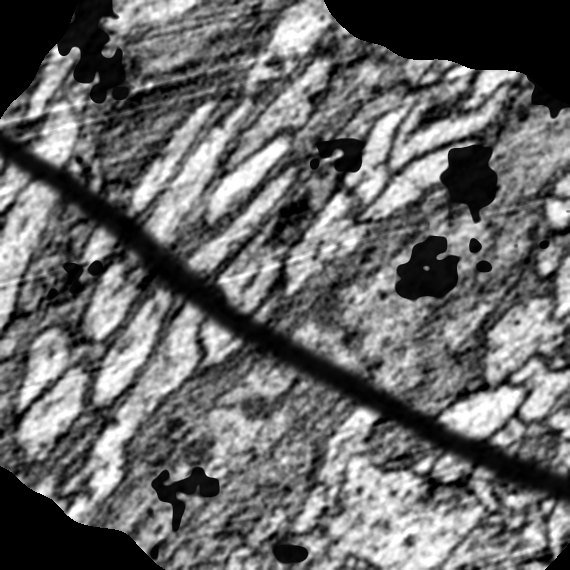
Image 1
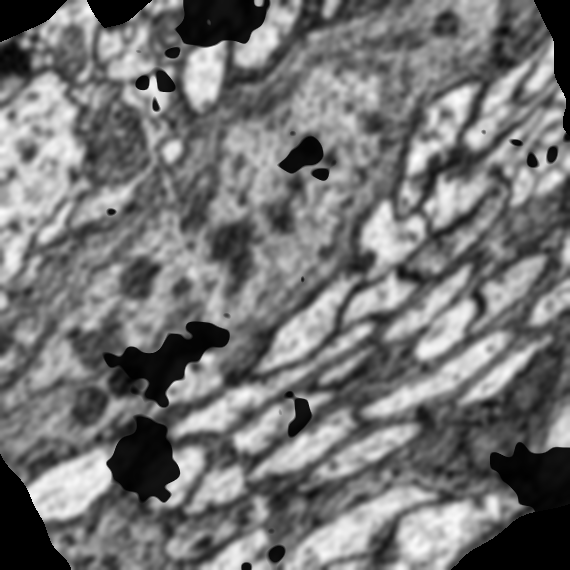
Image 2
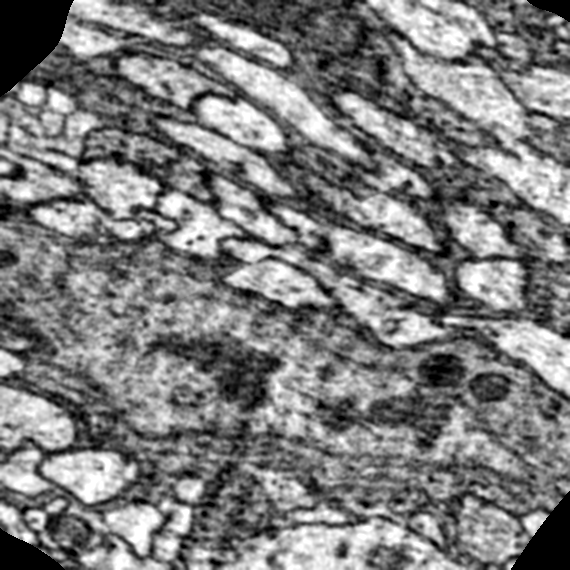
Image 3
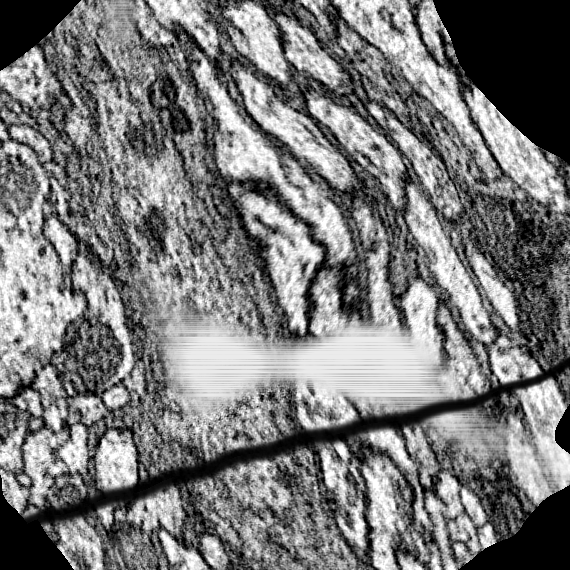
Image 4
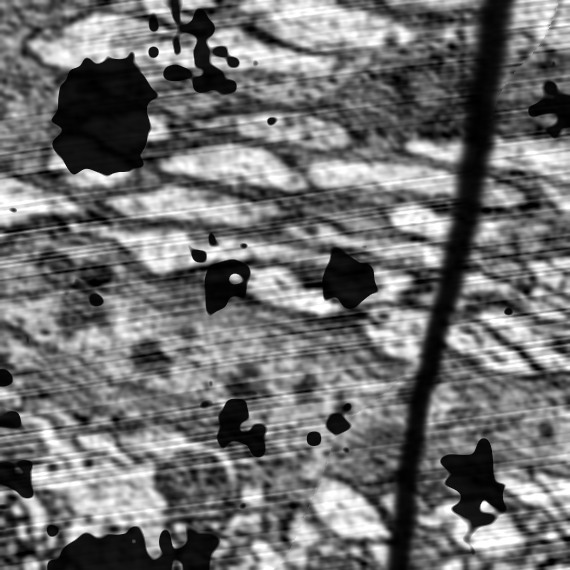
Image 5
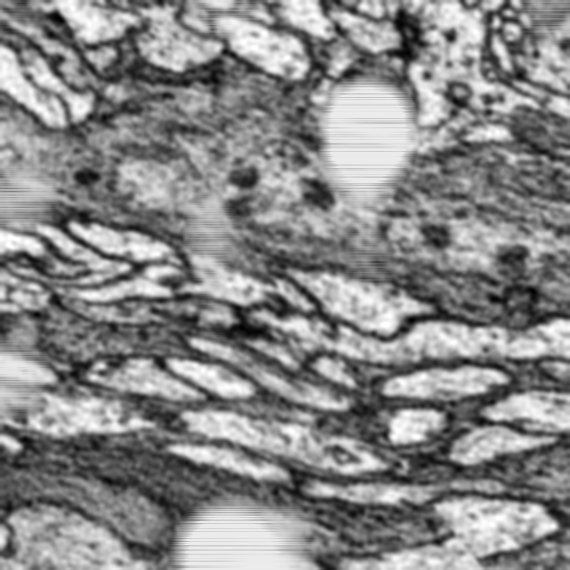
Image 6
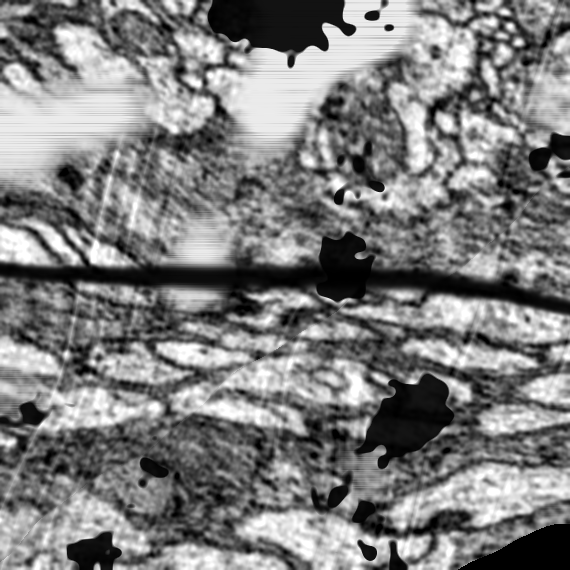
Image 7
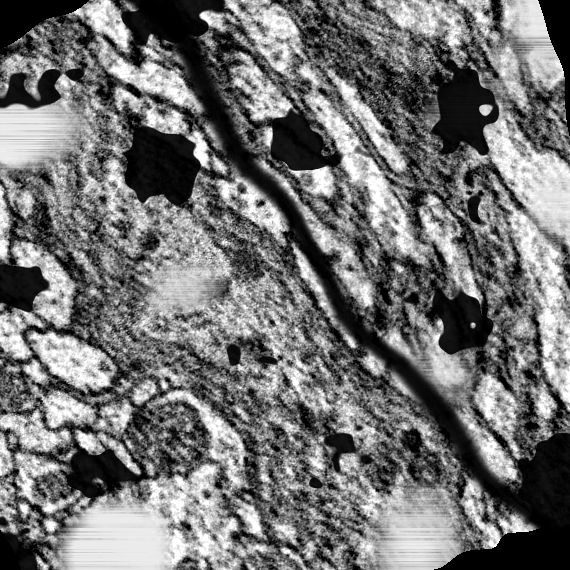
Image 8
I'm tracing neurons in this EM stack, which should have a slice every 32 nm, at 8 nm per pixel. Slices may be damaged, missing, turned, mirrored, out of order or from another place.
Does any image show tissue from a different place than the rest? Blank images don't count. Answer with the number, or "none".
none

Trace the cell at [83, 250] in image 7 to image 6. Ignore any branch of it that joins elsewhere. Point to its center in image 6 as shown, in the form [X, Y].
[139, 248]

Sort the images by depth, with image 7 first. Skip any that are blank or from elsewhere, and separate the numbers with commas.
7, 6, 1, 8, 4, 5, 2, 3

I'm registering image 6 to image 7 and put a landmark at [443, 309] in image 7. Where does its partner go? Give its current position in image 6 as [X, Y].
[428, 343]

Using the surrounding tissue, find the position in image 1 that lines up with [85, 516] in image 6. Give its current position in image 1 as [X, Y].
[200, 2]

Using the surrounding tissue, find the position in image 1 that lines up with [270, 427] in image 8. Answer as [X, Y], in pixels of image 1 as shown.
[313, 415]

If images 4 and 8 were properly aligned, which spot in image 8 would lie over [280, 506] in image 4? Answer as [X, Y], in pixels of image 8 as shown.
[100, 162]

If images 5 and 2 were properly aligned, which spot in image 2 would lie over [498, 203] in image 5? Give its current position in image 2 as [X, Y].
[518, 269]

